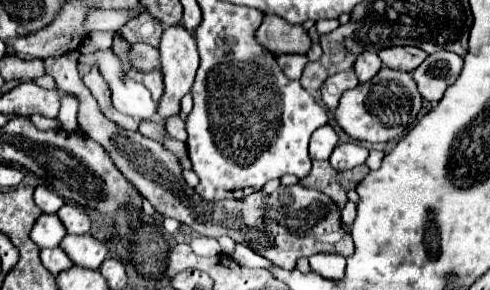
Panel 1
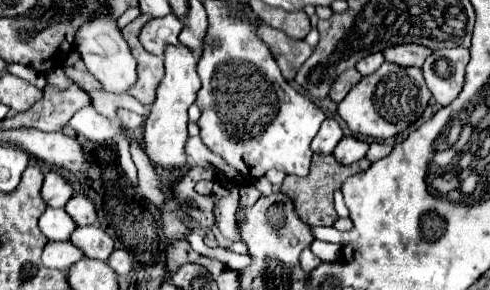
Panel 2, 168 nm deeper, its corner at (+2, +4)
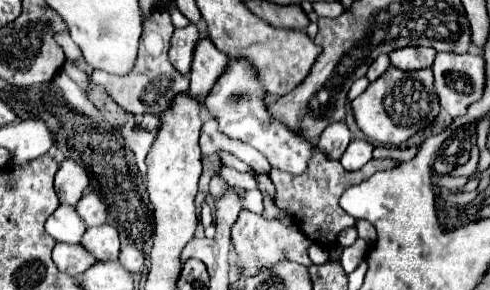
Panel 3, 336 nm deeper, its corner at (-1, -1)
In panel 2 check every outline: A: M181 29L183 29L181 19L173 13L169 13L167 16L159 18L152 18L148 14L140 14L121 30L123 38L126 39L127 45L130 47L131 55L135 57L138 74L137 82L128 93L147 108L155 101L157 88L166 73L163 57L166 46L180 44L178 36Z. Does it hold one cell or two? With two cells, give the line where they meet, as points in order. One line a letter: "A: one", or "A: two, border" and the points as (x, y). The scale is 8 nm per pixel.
A: two, border (152, 18), (139, 30), (137, 38), (148, 51), (162, 57)

